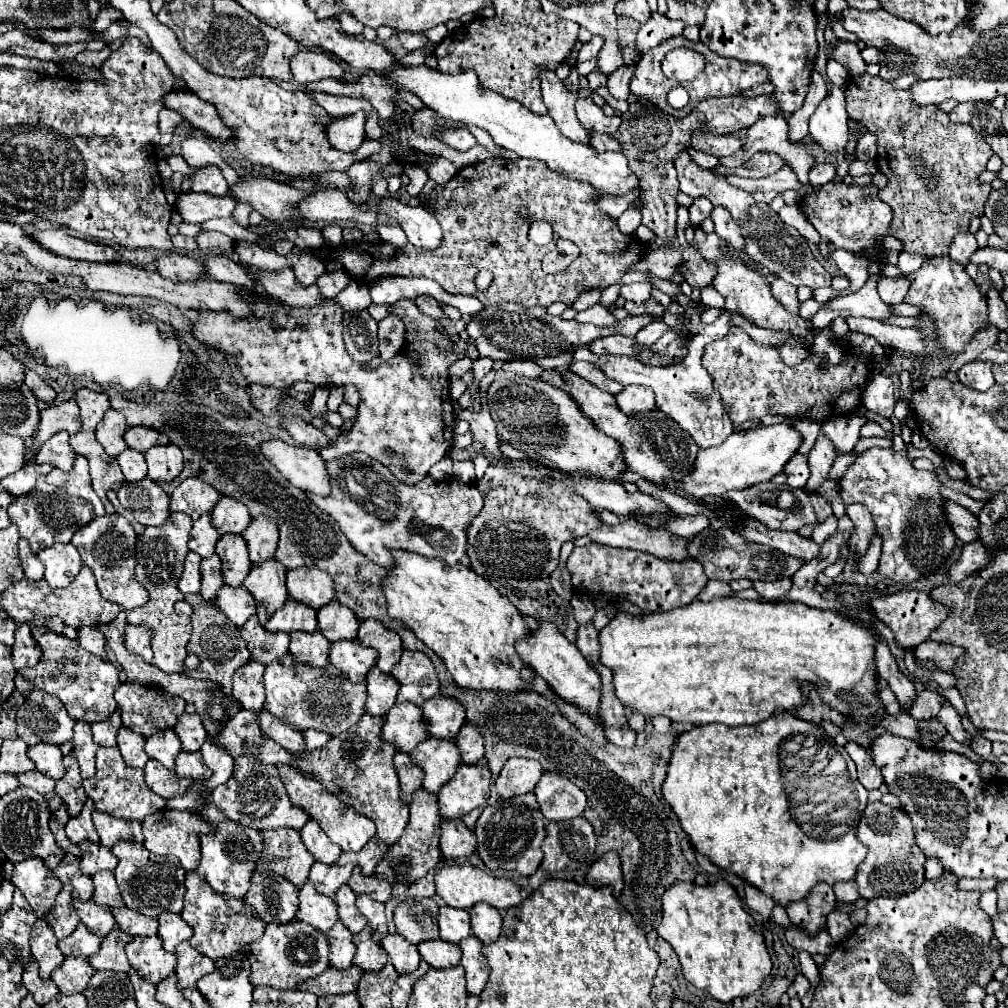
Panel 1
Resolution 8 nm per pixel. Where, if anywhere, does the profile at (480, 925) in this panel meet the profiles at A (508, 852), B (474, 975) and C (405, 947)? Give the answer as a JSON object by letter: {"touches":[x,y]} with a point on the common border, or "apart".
{"A":"apart","B":{"touches":[477,938]},"C":"apart"}

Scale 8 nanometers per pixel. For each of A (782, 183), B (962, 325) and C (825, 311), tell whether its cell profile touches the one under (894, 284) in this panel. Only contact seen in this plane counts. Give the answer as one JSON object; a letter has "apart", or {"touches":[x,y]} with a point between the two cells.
{"A":"apart","B":{"touches":[908,288]},"C":{"touches":[878,294]}}

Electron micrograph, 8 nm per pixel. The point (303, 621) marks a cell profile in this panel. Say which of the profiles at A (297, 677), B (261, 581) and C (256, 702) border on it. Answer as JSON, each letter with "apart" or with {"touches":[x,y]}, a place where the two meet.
{"A":"apart","B":{"touches":[275,611]},"C":"apart"}

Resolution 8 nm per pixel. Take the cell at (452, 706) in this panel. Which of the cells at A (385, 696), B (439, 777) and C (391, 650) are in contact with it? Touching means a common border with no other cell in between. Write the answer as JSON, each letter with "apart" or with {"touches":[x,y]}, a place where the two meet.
{"A":"apart","B":{"touches":[441,738]},"C":"apart"}

